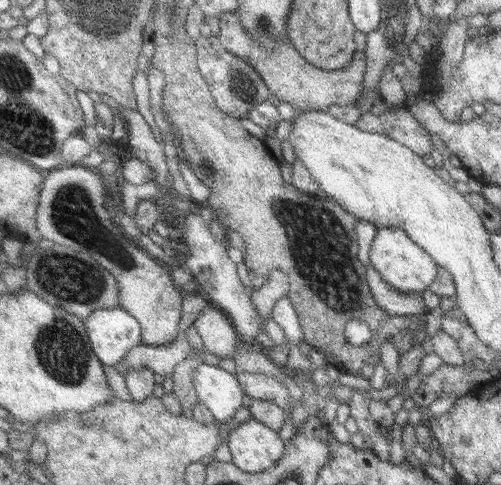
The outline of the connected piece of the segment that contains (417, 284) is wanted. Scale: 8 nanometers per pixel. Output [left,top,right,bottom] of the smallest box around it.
[370,228,440,294]

